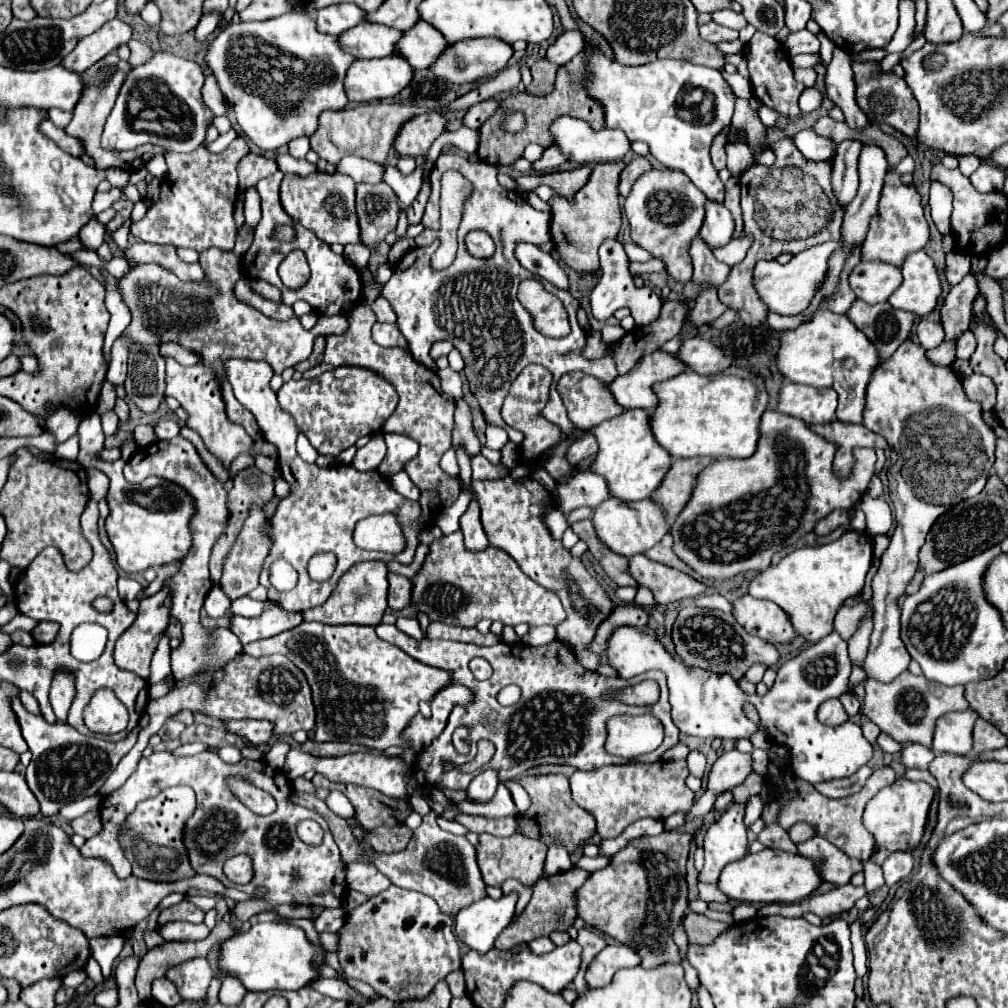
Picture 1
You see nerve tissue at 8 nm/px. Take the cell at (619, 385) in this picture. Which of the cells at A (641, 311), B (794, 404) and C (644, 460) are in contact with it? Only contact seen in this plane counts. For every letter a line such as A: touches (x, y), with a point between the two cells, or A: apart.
A: apart
B: apart
C: touches (637, 408)

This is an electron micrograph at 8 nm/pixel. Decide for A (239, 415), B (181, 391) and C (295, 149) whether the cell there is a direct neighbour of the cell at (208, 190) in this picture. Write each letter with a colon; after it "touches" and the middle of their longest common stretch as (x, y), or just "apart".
A: touches (216, 247)
B: apart
C: apart

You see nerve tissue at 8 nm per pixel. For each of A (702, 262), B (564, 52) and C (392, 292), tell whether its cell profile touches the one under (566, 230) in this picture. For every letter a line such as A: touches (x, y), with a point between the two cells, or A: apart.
A: apart
B: apart
C: touches (549, 226)

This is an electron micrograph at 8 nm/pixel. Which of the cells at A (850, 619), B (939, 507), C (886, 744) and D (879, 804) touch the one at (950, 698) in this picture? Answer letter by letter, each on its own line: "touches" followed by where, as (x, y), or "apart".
A: apart
B: touches (888, 681)
C: touches (892, 737)
D: apart

